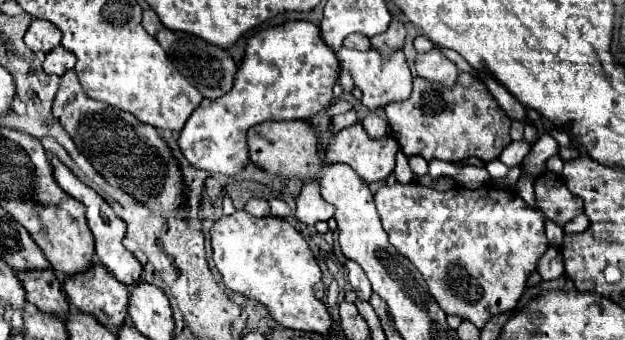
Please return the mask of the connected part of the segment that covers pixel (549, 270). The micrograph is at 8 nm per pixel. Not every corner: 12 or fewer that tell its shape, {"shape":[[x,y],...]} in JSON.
{"shape":[[555,246],[539,258],[537,272],[543,280],[563,274],[563,258]]}

